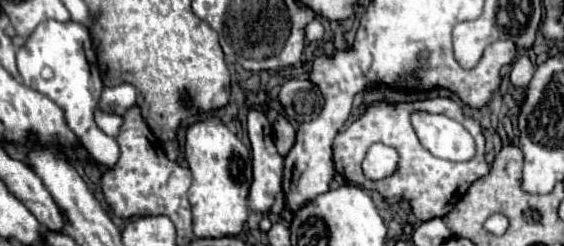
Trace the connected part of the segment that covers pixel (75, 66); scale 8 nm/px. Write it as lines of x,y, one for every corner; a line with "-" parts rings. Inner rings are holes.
73,20
41,22
37,30
29,36
27,44
17,52
17,68
25,86
45,94
65,112
67,126
77,134
79,146
87,148
89,154
105,168
113,168
121,156
119,144
113,136
107,136
103,130
99,130
99,126
93,120
93,112
97,108
103,82
91,46
89,30

